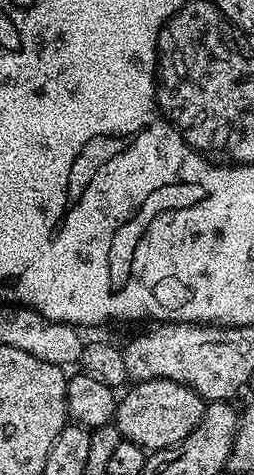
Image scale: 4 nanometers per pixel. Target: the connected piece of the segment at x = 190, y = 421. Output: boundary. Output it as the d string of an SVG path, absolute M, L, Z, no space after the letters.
M169 379L137 381L127 391L124 397L122 394L118 398L113 424L119 428L122 440L137 443L148 451L168 449L185 439L201 423L208 407L208 402L197 395L197 391Z

